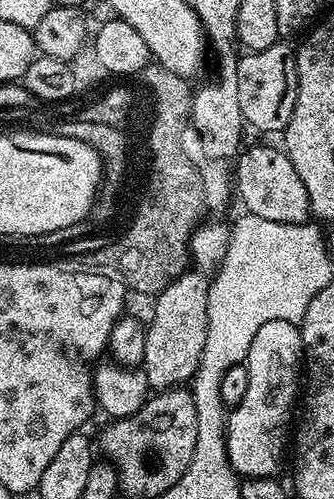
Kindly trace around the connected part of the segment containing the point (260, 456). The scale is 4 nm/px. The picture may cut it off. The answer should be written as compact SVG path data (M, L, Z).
M266 321L250 345L246 366L250 373L250 386L246 388L246 397L238 406L231 408L226 415L224 440L228 450L228 460L237 476L244 479L271 479L279 476L280 466L284 463L284 446L289 446L288 422L292 419L292 406L298 395L298 381L302 379L303 343L300 328L290 321Z

